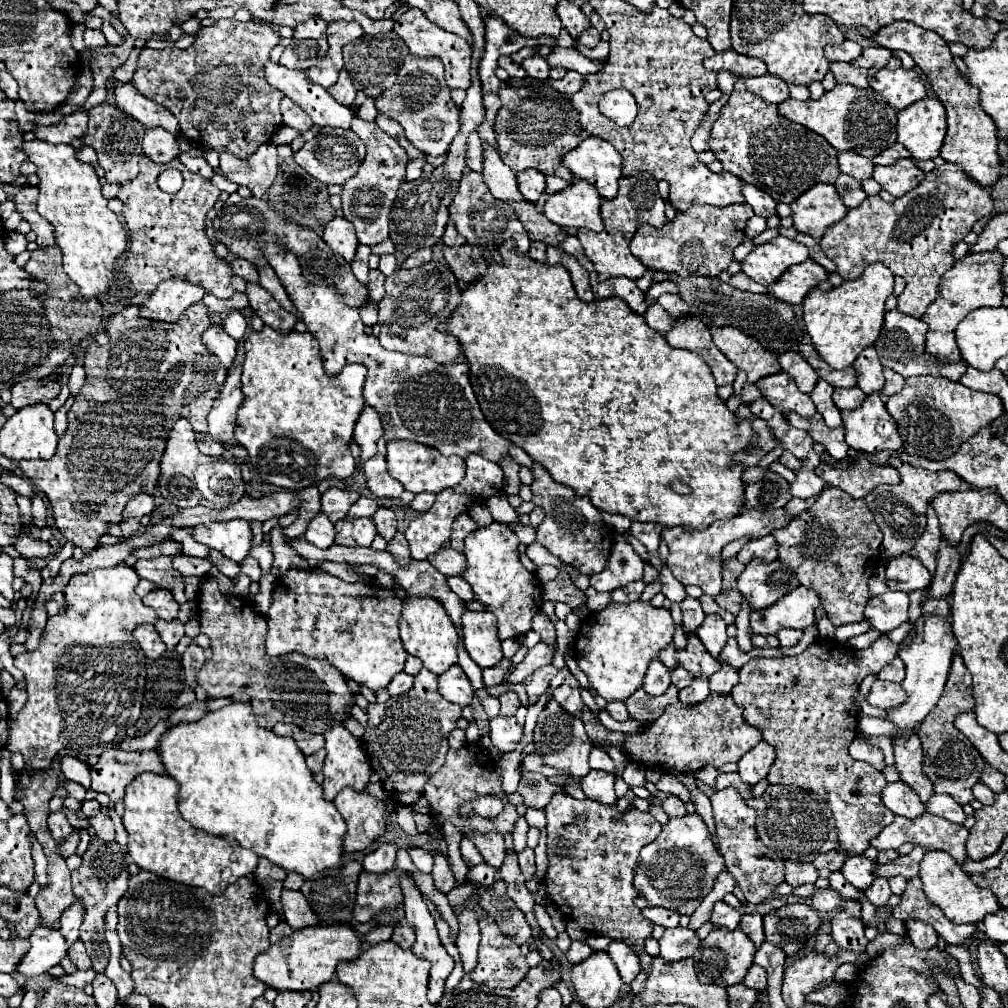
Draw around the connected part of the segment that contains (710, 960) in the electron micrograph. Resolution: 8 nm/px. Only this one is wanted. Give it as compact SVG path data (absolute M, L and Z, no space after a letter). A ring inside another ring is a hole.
M714 928L706 940L702 940L700 948L694 954L694 962L698 968L700 984L720 984L732 986L744 980L748 968L752 966L754 958L754 944L742 930L728 930L728 928Z

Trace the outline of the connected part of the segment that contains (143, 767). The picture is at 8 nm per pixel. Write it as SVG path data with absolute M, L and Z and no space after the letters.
M110 748L100 754L96 766L90 768L92 790L104 792L112 802L122 800L124 788L142 772L164 774L164 764L156 750L124 752L120 748Z

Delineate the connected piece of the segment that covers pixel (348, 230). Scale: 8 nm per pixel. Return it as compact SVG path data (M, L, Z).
M334 218L326 224L322 238L328 242L330 248L334 248L338 254L342 254L348 262L354 258L358 240L354 224L346 218Z

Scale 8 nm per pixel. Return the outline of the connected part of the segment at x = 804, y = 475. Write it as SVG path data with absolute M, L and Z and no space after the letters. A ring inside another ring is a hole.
M812 450L809 452L808 458L804 460L804 466L800 470L796 470L796 480L794 484L790 484L790 492L792 496L796 498L808 498L808 496L814 496L822 490L822 480L816 476L816 466L818 462L822 460L828 460L824 457L823 453L817 453Z

